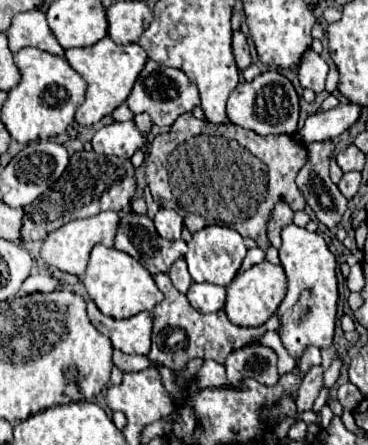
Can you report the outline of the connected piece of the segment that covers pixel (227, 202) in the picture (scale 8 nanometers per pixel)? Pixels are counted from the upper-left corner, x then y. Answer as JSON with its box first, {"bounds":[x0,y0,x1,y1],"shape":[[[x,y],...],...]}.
{"bounds":[144,113,306,251],"shape":[[[184,113],[168,133],[154,137],[144,167],[154,201],[162,205],[164,197],[168,197],[166,201],[170,205],[174,203],[184,213],[190,211],[196,215],[200,215],[200,203],[204,201],[204,219],[208,225],[232,227],[242,237],[252,237],[258,247],[266,251],[270,247],[266,223],[274,203],[282,197],[294,211],[306,207],[294,183],[306,159],[306,147],[290,135],[262,137],[232,123],[212,125],[208,121],[198,121],[192,113]]]}

